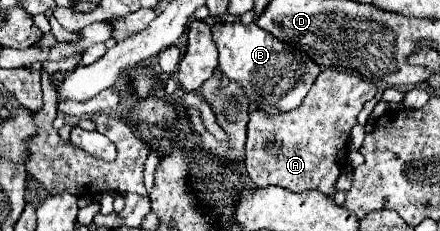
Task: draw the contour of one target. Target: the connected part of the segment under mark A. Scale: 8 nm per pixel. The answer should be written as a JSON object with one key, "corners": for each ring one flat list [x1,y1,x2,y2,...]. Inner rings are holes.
{"corners":[[324,70,314,80,304,102,292,112,268,114,254,110,248,122,246,140,246,170,256,188,270,184,282,186,290,192,318,190,334,198,336,180,346,164,350,130,362,106,376,96,376,86,352,74]]}

